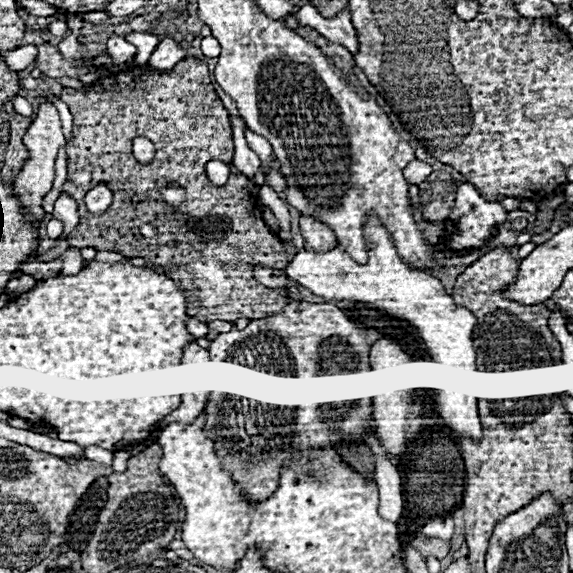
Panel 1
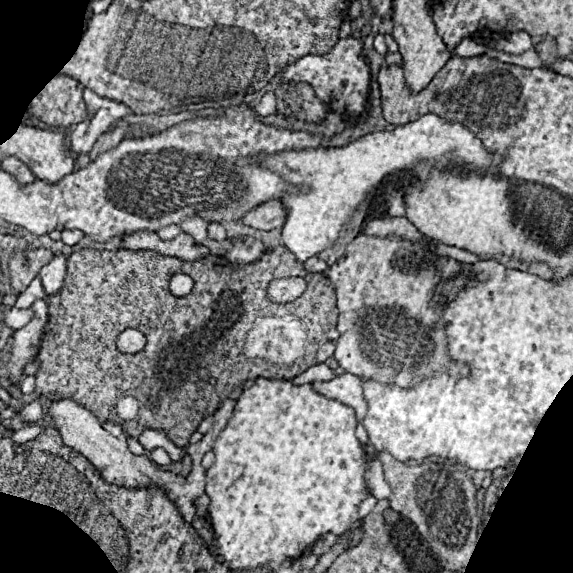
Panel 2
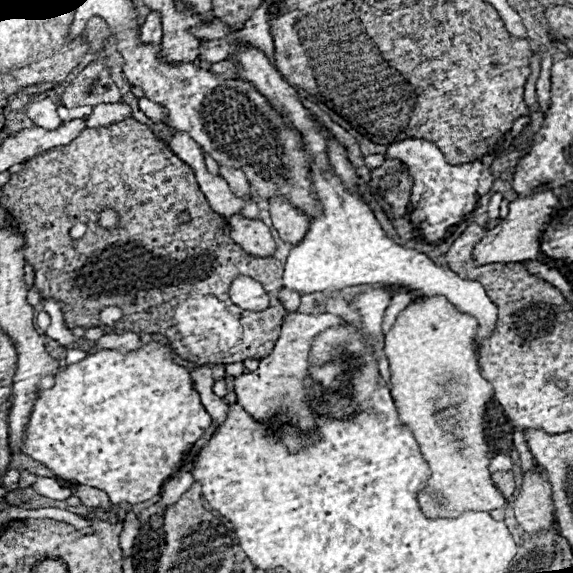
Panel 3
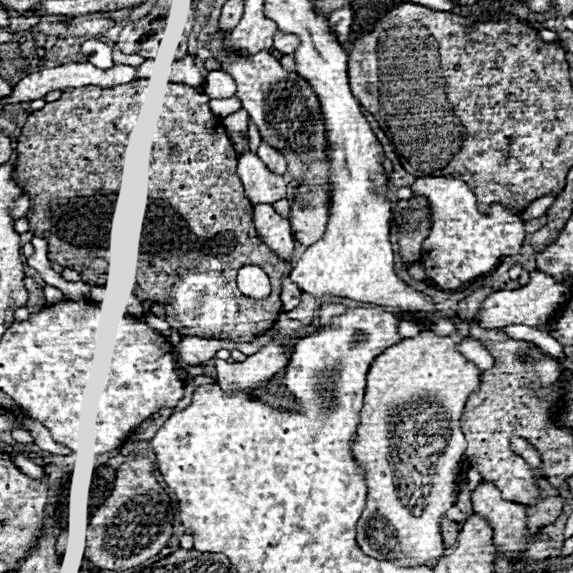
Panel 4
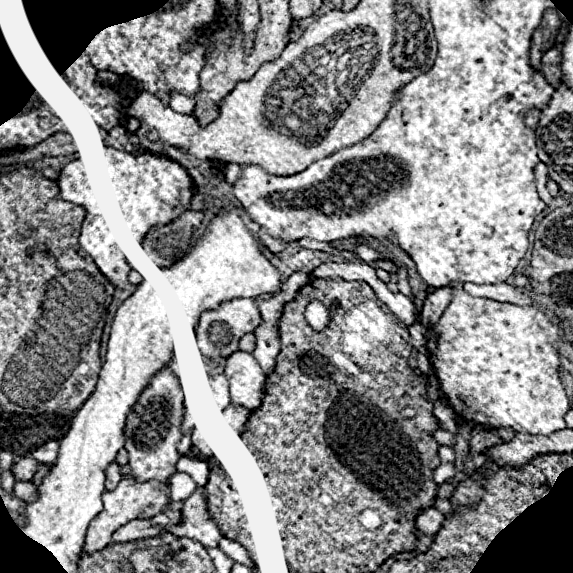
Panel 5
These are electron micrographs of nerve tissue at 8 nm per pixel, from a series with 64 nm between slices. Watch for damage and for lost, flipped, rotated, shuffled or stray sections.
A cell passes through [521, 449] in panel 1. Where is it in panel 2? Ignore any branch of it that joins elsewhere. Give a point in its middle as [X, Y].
[551, 128]

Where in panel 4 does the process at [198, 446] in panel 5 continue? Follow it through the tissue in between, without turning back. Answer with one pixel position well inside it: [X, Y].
[242, 143]

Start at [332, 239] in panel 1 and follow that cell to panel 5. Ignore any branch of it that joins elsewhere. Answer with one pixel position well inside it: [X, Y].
[219, 330]

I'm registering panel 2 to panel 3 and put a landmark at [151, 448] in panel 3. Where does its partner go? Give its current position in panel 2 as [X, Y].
[327, 466]

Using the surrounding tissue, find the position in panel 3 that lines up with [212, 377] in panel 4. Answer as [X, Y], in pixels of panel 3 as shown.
[231, 394]

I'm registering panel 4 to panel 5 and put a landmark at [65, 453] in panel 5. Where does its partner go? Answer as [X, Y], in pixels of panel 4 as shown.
[330, 25]

